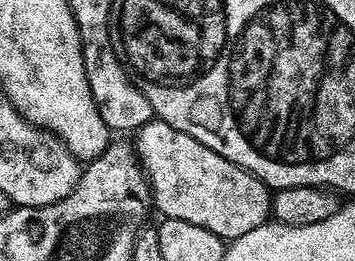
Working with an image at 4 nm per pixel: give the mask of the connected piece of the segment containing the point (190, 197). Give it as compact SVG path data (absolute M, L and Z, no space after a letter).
M161 118L153 119L139 130L136 151L163 217L204 226L219 238L242 236L271 219L272 192L260 177L216 154L189 132L174 128Z

